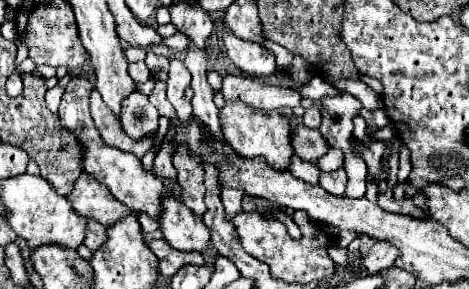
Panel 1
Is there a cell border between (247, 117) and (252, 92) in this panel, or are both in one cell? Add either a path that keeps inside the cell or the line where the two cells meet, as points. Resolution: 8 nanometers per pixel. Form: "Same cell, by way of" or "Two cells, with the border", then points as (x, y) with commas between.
Two cells, with the border (226, 103), (239, 101), (239, 103), (247, 104), (247, 107), (265, 111), (272, 111), (283, 107), (292, 109)

